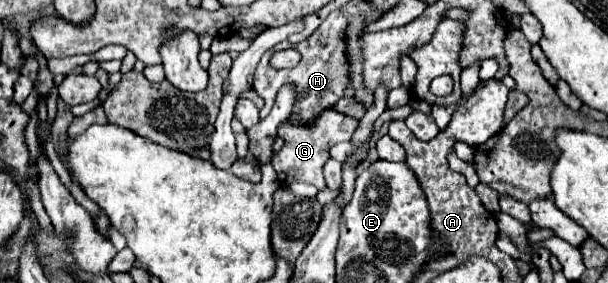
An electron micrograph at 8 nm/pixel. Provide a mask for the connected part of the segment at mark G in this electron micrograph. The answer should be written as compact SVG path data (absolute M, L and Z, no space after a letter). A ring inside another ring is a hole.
M334 109L324 111L314 123L310 123L306 127L290 125L284 121L278 129L278 135L284 139L284 147L280 149L280 153L276 153L272 157L272 167L278 175L278 181L282 181L282 183L306 181L306 183L316 185L318 189L324 189L326 183L324 183L322 169L324 169L326 161L330 159L330 147L340 141L350 141L356 129L358 129L358 119L352 119Z

